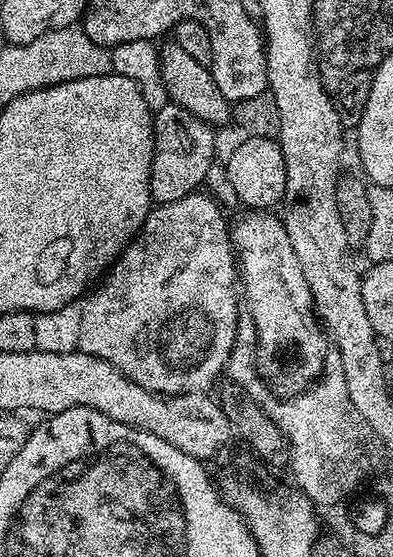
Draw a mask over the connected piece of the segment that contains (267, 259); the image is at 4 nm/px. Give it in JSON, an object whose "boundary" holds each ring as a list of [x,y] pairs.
{"boundary":[[[249,210],[238,224],[231,228],[231,239],[239,261],[239,280],[243,285],[243,300],[249,303],[247,314],[253,320],[257,335],[255,363],[261,379],[273,389],[278,397],[288,398],[304,392],[320,379],[325,369],[325,357],[330,353],[331,344],[323,331],[323,325],[313,306],[311,286],[303,276],[303,266],[291,246],[291,237],[285,229],[284,219],[277,220],[269,210]]]}

